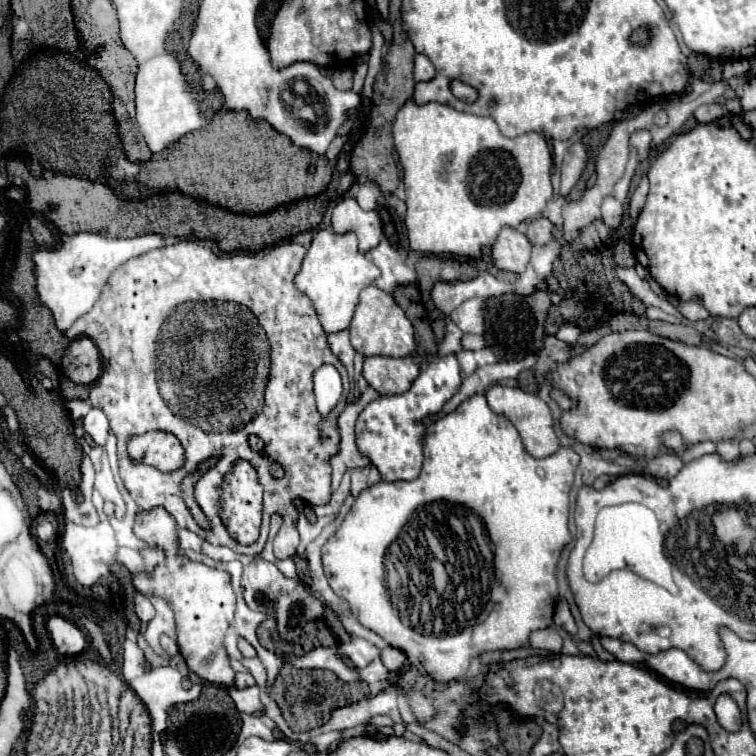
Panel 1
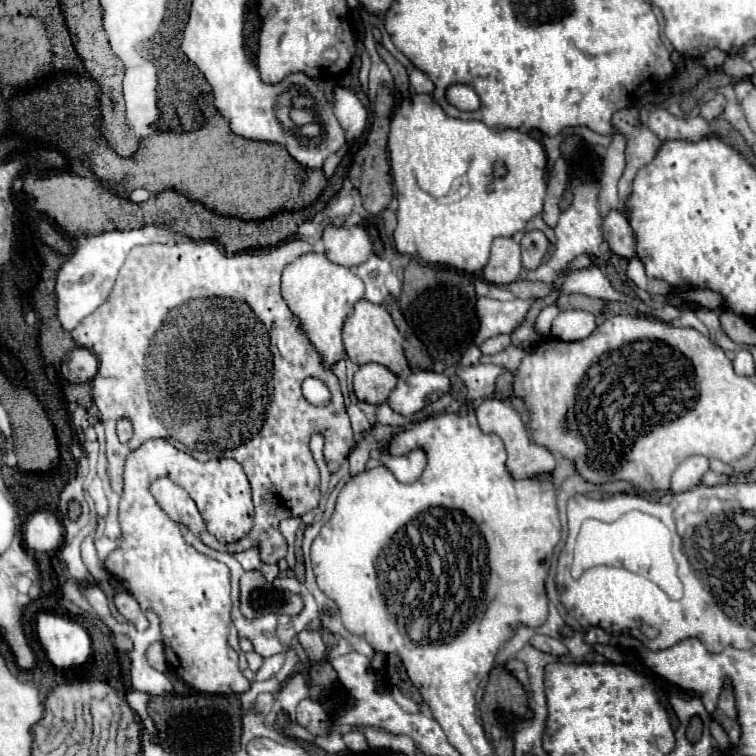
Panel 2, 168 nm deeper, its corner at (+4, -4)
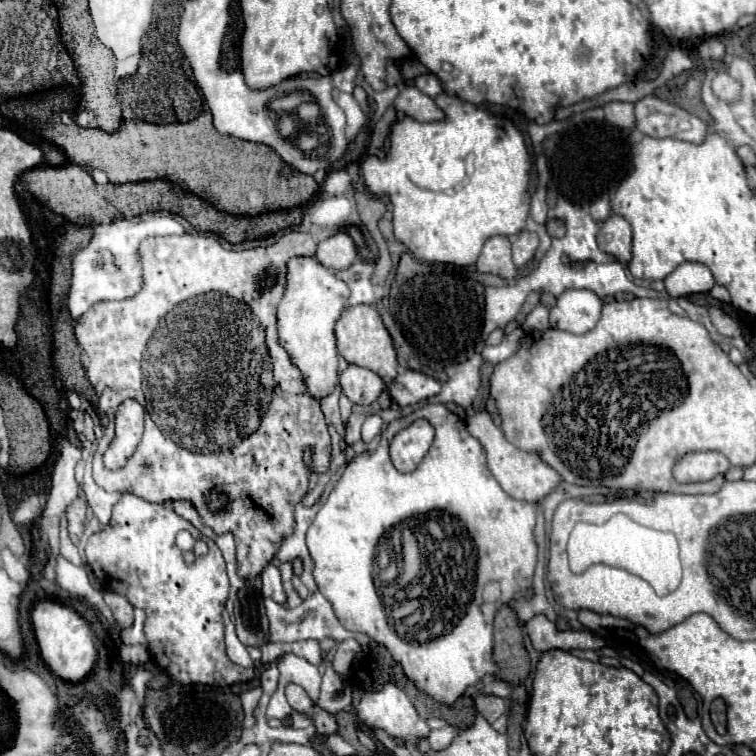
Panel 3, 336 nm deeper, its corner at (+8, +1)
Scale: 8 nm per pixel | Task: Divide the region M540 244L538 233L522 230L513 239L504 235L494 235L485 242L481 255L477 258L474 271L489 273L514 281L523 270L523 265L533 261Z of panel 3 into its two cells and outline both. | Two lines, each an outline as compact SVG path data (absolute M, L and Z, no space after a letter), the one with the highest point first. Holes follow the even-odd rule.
M522 230L512 239L512 258L513 263L520 270L523 265L529 261L533 261L535 252L540 244L538 233L532 230Z
M504 235L489 238L473 269L478 273L498 275L508 281L516 280L520 269L513 263L512 239Z

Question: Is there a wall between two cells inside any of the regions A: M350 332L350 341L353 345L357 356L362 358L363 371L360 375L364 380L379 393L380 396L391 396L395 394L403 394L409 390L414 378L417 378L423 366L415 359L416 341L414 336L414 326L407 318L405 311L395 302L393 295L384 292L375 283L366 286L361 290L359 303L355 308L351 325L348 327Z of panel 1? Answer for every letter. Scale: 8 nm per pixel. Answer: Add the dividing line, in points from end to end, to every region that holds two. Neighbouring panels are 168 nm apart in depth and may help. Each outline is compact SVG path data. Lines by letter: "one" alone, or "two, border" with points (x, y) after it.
A: two, border (414, 354), (400, 357), (375, 354), (362, 358)

